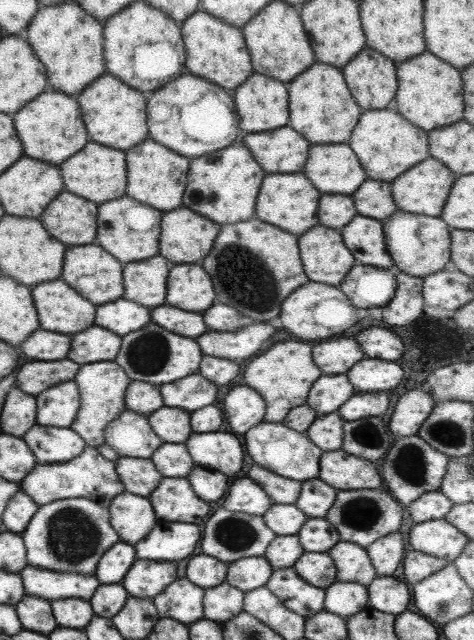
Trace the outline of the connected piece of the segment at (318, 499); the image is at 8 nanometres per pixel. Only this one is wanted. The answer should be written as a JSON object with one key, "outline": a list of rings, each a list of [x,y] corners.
{"outline":[[[317,477],[301,483],[300,493],[293,504],[308,518],[325,518],[336,498],[336,489]]]}

